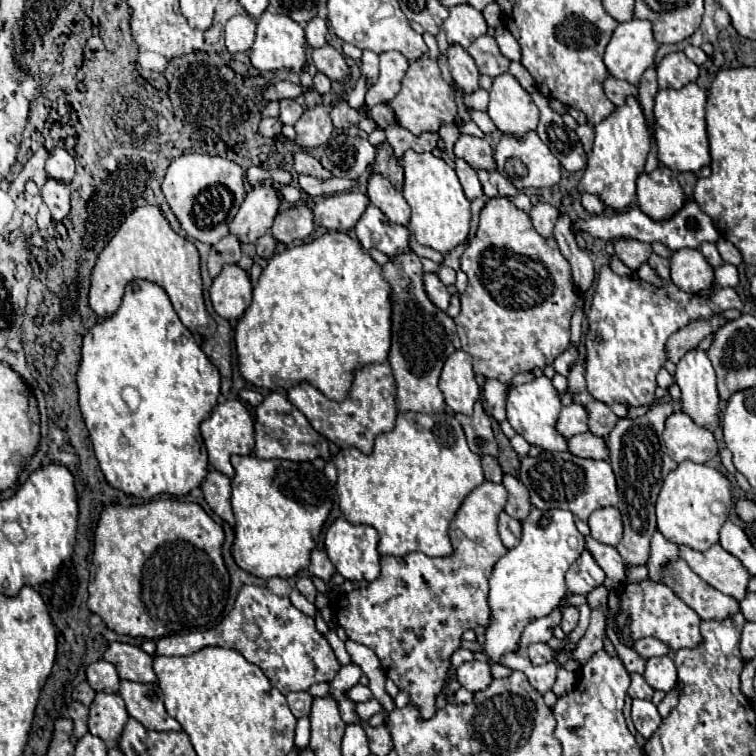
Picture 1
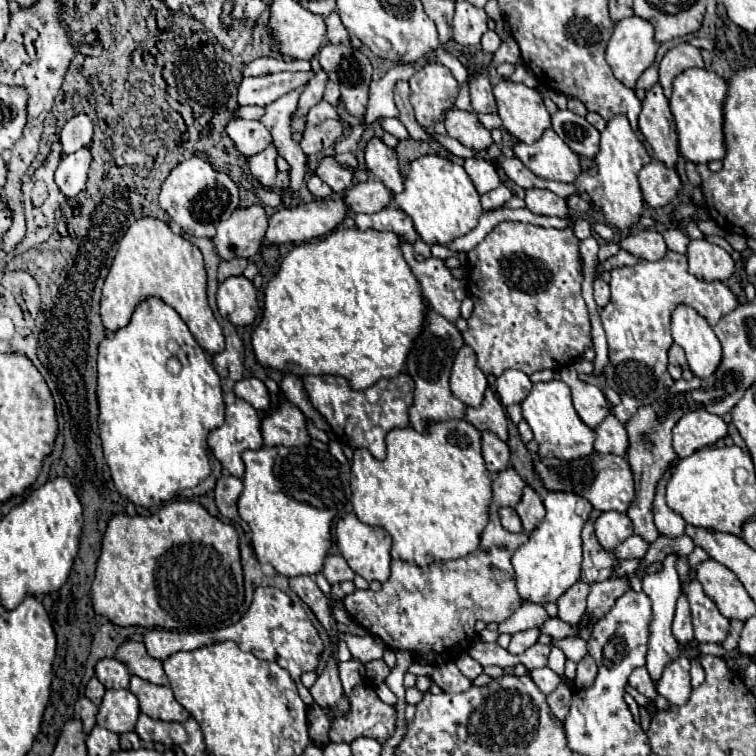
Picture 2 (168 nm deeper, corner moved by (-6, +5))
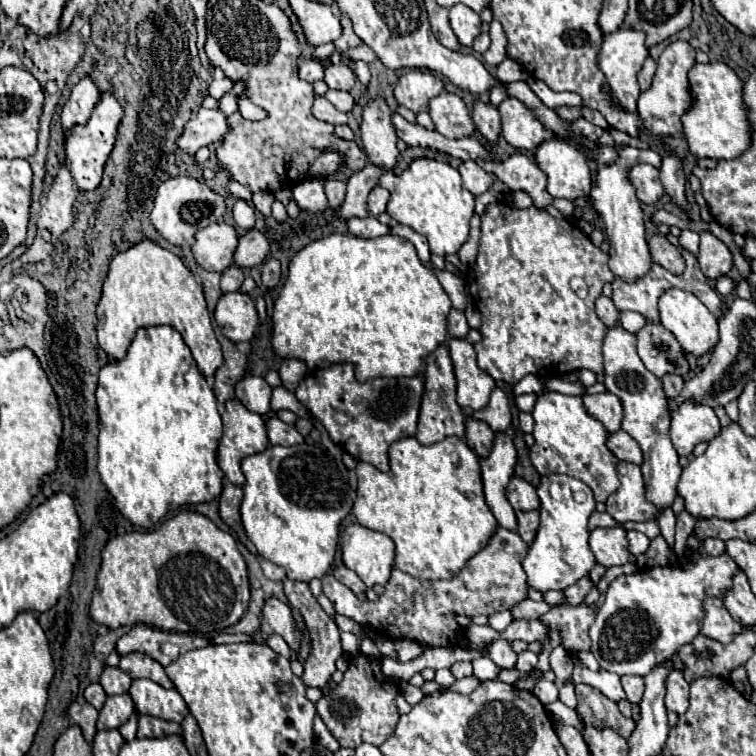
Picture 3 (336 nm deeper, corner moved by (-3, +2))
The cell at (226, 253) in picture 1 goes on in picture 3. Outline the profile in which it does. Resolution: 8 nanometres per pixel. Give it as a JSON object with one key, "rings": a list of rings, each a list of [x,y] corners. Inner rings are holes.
{"rings":[[[232,265],[232,267],[228,267],[228,269],[222,273],[220,287],[222,287],[224,293],[226,293],[226,291],[238,291],[240,285],[242,285],[242,281],[244,281],[242,269],[236,267],[236,265]]]}

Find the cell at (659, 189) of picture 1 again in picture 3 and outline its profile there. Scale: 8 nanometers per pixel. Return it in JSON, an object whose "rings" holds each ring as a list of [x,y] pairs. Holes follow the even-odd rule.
{"rings":[[[634,165],[628,173],[628,179],[636,187],[636,197],[646,205],[656,203],[664,195],[658,169],[652,165]]]}

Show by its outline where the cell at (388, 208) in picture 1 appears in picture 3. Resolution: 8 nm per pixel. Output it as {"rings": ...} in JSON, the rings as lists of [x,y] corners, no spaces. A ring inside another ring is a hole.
{"rings":[[[382,99],[370,101],[362,115],[362,145],[368,161],[380,169],[394,169],[398,159],[396,133],[390,123],[390,109]]]}

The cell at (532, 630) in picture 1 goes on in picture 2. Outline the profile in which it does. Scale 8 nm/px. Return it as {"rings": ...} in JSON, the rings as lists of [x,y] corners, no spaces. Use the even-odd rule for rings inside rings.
{"rings":[[[537,628],[513,634],[511,636],[511,642],[507,646],[507,652],[509,654],[521,654],[521,652],[525,652],[529,646],[533,646],[537,642],[537,636],[539,636],[539,630]]]}

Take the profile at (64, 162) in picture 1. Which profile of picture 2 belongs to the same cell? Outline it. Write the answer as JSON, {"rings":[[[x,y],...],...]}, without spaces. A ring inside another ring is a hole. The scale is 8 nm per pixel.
{"rings":[[[85,112],[75,114],[61,128],[63,154],[75,152],[75,150],[79,150],[83,146],[89,146],[91,138],[93,138],[93,120]]]}

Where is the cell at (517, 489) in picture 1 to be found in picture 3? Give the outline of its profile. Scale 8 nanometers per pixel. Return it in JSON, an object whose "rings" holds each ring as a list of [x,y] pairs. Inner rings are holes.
{"rings":[[[532,509],[532,511],[516,511],[516,517],[518,517],[518,535],[530,545],[538,529],[540,515],[536,509]]]}

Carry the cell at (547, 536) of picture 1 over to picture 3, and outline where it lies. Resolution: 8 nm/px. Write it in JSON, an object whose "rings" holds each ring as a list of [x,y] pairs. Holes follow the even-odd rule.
{"rings":[[[546,475],[542,477],[542,483],[538,487],[538,497],[540,497],[540,529],[536,533],[534,543],[530,545],[522,567],[528,577],[528,587],[546,593],[546,591],[564,591],[566,587],[574,585],[578,579],[586,577],[590,573],[590,567],[596,563],[594,553],[588,547],[588,517],[594,512],[594,497],[590,487],[578,479],[566,477],[566,475]]]}

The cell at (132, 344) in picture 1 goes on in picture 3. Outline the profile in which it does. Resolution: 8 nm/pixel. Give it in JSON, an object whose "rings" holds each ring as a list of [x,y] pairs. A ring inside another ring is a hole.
{"rings":[[[150,325],[150,327],[140,327],[122,359],[112,359],[108,361],[100,373],[98,373],[98,389],[96,389],[96,401],[98,401],[98,415],[100,415],[100,435],[98,435],[98,473],[102,477],[102,483],[106,489],[112,493],[118,511],[130,519],[138,527],[154,527],[172,507],[188,505],[188,503],[206,503],[212,501],[220,495],[222,491],[222,471],[216,463],[216,447],[218,439],[222,437],[222,419],[216,409],[216,395],[212,387],[206,383],[204,375],[200,373],[188,345],[184,343],[182,335],[170,327],[170,325]]]}

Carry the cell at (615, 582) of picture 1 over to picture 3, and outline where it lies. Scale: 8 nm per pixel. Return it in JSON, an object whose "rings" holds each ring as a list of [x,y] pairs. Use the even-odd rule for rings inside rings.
{"rings":[[[628,531],[628,543],[630,543],[628,549],[634,557],[646,553],[648,547],[650,547],[650,539],[644,533],[638,533],[638,531]]]}

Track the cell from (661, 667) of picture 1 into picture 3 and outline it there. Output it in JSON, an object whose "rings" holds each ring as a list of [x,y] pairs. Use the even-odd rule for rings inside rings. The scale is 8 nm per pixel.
{"rings":[[[672,671],[666,681],[666,709],[678,715],[688,709],[688,683],[682,671]]]}

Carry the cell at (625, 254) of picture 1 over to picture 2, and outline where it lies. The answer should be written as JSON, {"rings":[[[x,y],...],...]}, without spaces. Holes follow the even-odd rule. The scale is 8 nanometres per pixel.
{"rings":[[[653,228],[639,230],[637,234],[629,234],[627,238],[621,240],[621,248],[631,252],[637,258],[645,258],[651,262],[661,260],[667,254],[667,246],[665,246],[663,236]]]}

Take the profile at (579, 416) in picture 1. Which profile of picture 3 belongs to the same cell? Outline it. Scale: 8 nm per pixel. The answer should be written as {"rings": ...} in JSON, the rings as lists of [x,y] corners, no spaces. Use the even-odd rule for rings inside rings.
{"rings":[[[596,393],[596,395],[582,395],[586,411],[598,419],[608,433],[614,433],[620,429],[622,421],[622,403],[616,395],[606,393]]]}

